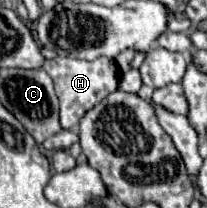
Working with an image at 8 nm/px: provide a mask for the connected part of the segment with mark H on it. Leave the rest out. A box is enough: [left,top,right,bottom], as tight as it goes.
[42,57,120,131]

